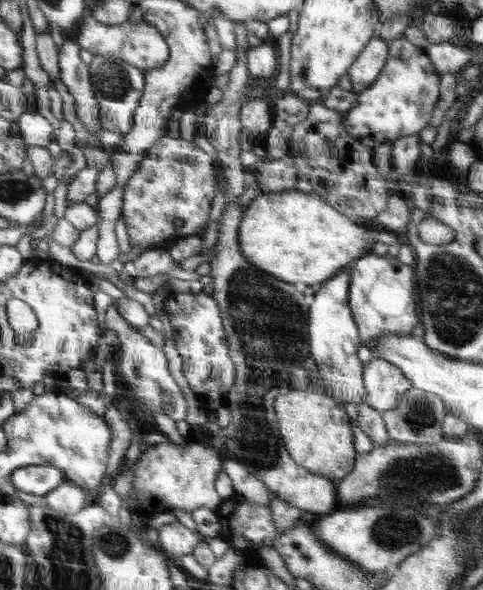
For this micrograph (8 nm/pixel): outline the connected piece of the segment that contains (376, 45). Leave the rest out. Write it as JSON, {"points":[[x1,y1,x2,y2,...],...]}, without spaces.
{"points":[[380,35,368,41,366,47,358,54,349,67,351,91,355,94,367,90,376,81,386,63,389,52,389,42]]}

